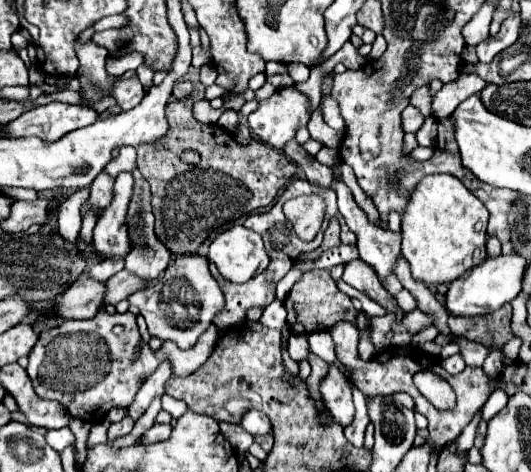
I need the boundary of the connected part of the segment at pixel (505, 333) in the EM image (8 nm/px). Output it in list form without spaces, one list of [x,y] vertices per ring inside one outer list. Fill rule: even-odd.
[[[498,309],[488,315],[490,323],[484,323],[484,317],[450,317],[448,325],[454,335],[466,337],[468,341],[482,343],[488,351],[498,349],[502,353],[502,347],[514,337],[510,329],[510,319],[512,319],[512,309]]]

